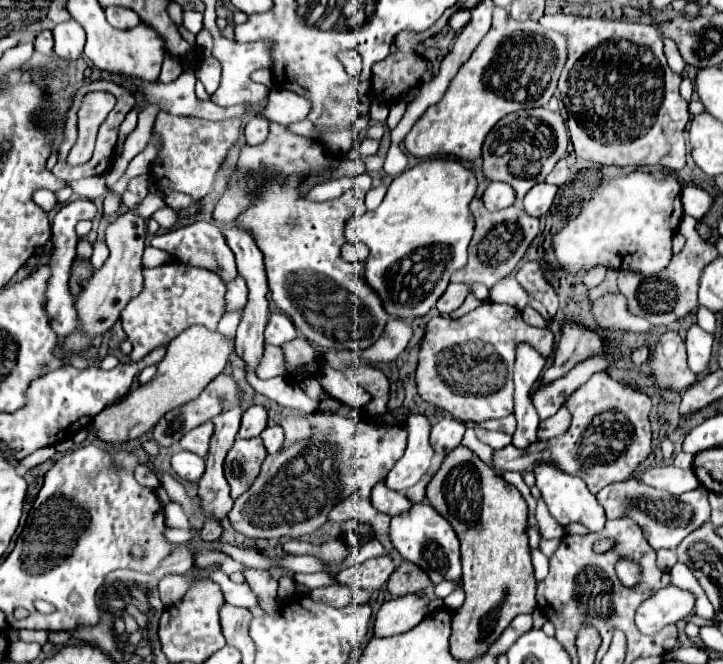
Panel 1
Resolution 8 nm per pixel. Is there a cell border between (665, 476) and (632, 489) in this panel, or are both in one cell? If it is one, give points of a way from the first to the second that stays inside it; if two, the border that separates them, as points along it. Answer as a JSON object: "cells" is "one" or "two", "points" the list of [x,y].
{"cells":"two","points":[[638,476],[645,486],[667,491],[672,495],[681,495],[701,486]]}

